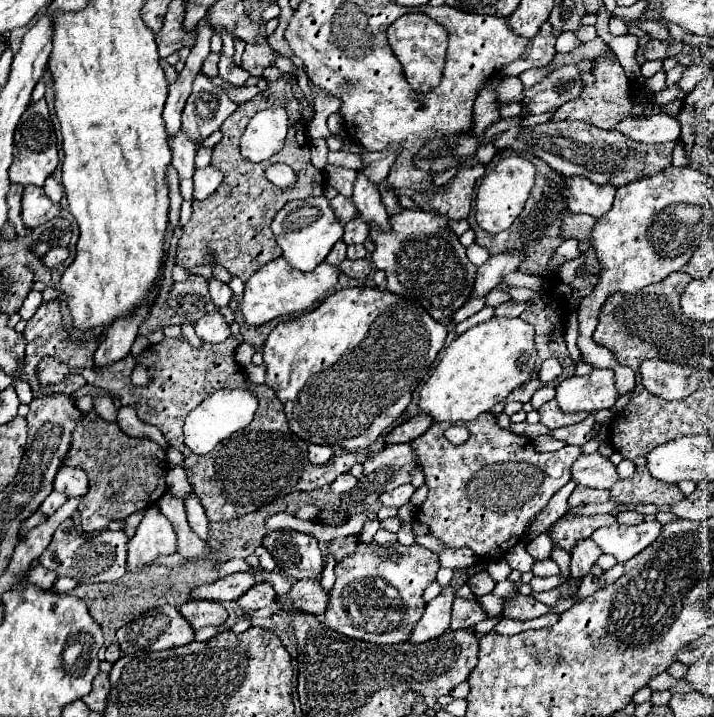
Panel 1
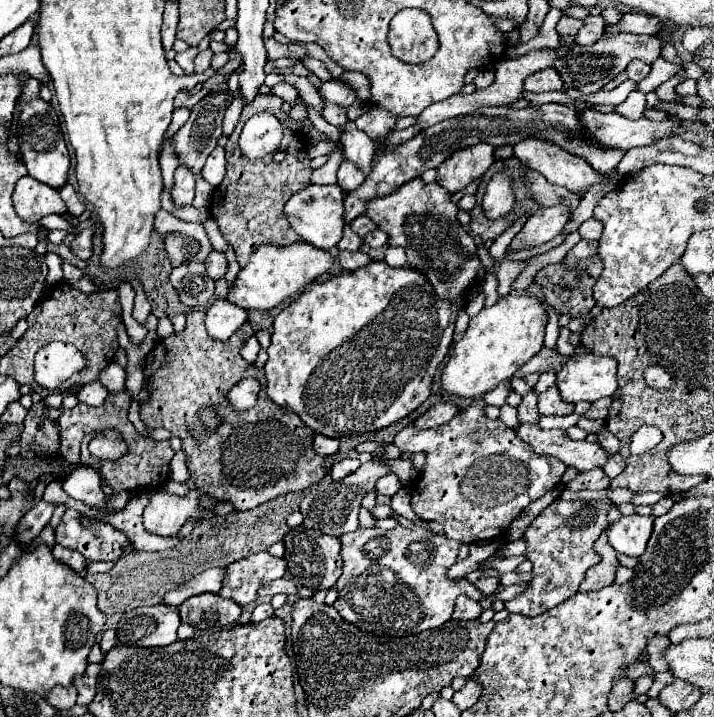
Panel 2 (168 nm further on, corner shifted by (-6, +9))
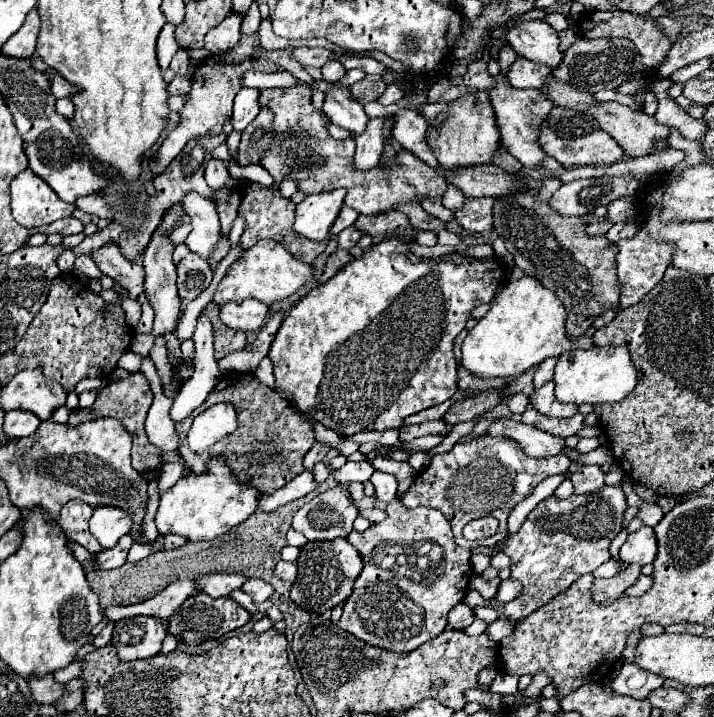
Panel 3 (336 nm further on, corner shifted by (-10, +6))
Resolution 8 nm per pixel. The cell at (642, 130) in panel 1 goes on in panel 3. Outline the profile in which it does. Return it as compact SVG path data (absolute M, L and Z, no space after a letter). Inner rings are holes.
M561 107L551 109L547 119L541 123L537 143L549 157L559 161L563 167L611 165L611 163L619 161L619 157L623 155L623 149L619 147L619 143L615 143L615 139L611 135L607 135L599 127L599 123L595 123L595 119L591 119L589 115L579 115L577 111L561 109Z

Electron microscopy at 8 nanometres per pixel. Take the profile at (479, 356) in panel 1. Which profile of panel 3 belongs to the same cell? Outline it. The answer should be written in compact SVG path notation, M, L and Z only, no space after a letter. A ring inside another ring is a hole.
M521 277L509 281L503 291L491 301L491 309L469 331L461 347L463 367L479 377L519 377L523 371L533 369L547 357L559 357L573 349L593 349L591 337L567 339L565 333L567 309L563 301L543 287L535 277Z

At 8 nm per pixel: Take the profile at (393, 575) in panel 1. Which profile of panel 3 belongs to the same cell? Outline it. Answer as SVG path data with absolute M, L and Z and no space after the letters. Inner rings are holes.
M393 499L387 503L385 513L387 513L387 517L381 523L375 523L367 531L361 531L361 533L351 531L347 537L347 541L351 541L353 547L357 547L357 551L363 559L363 573L359 575L359 579L373 577L373 579L377 579L377 583L381 579L381 587L375 585L375 581L373 581L373 585L369 585L369 589L367 589L357 579L355 591L353 591L351 599L347 599L347 603L343 607L343 615L337 625L371 647L379 647L379 649L397 653L409 653L409 651L417 649L419 645L423 645L425 641L435 639L445 629L447 613L457 603L463 601L467 587L469 587L469 577L471 577L471 551L463 549L455 543L447 517L441 515L437 509L431 509L431 507L407 509L401 503L397 503L397 499Z

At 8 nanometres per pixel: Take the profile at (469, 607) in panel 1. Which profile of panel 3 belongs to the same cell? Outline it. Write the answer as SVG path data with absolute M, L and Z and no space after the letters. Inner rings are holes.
M457 603L447 615L447 621L449 621L451 629L465 629L467 625L473 623L473 619L475 619L473 609L469 605L465 605L465 603Z

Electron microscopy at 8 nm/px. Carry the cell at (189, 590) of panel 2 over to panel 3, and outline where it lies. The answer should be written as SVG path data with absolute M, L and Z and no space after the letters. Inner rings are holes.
M175 581L169 587L165 587L163 591L159 591L157 595L153 595L151 599L145 599L141 603L135 605L119 605L119 607L107 607L103 609L105 619L109 621L119 621L119 619L127 619L127 617L137 617L137 615L149 615L149 617L161 617L161 619L169 619L173 615L173 611L191 595L195 595L195 583L193 581Z

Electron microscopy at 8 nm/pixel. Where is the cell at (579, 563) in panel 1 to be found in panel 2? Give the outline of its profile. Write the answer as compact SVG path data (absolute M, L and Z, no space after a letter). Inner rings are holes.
M603 532L599 536L599 540L595 542L595 552L599 554L601 562L591 566L585 572L585 580L579 586L579 592L593 592L599 588L609 586L615 580L615 566L617 566L617 554L615 550L609 546L607 542L607 532Z

